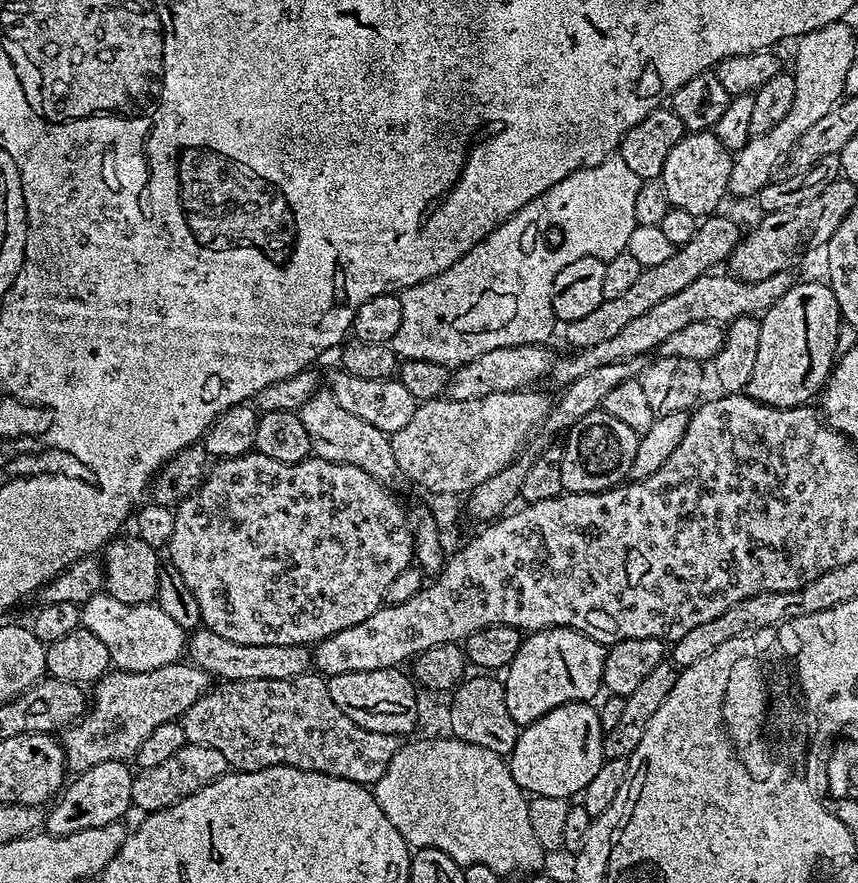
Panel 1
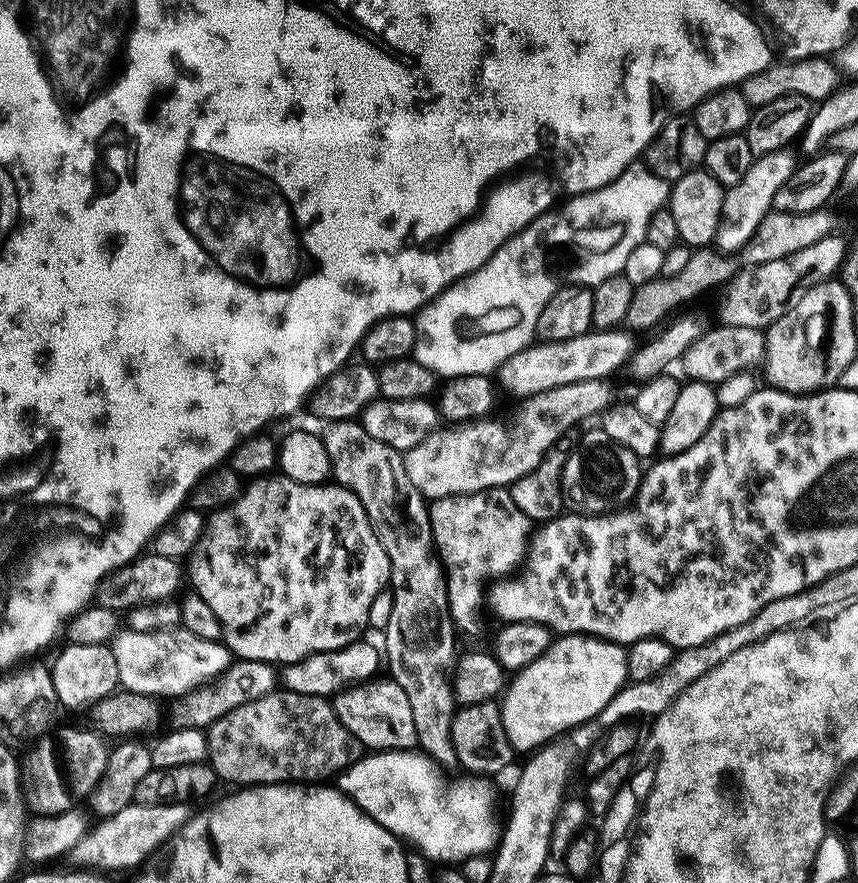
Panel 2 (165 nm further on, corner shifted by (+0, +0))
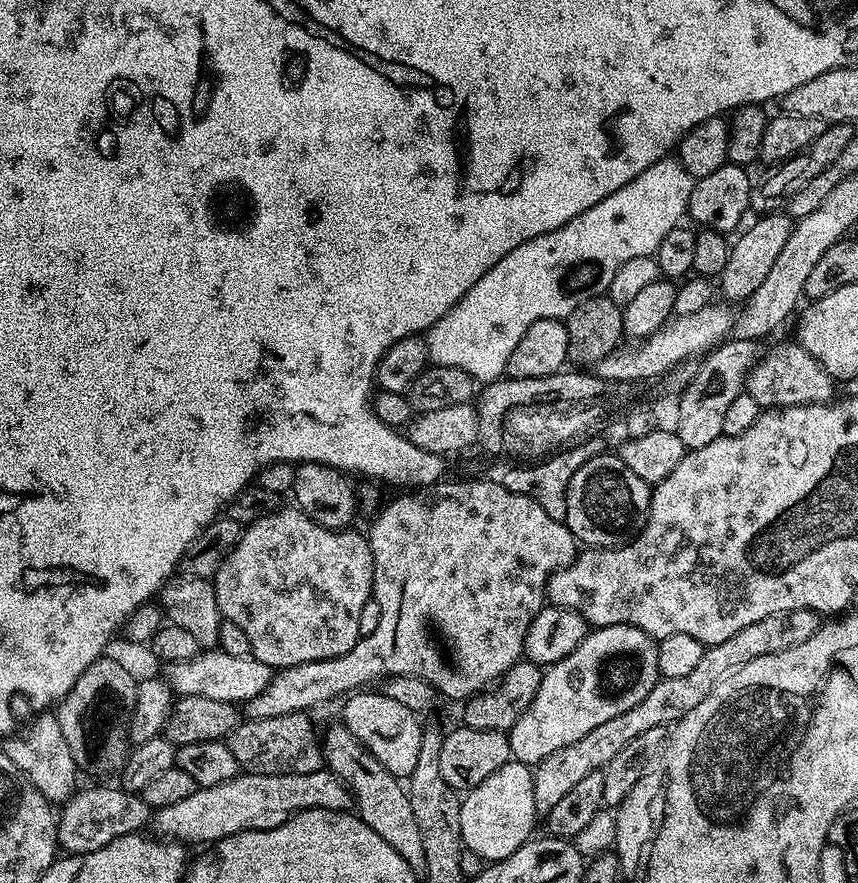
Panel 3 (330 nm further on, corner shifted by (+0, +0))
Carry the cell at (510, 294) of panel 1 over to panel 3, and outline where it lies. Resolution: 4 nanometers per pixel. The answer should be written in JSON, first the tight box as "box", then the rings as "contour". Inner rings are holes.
{"box":[426,154,693,382],"contour":[[[669,154],[642,170],[638,178],[626,182],[622,190],[614,190],[614,194],[602,198],[602,202],[590,206],[590,210],[578,214],[558,230],[530,238],[522,242],[522,246],[510,250],[510,254],[506,254],[490,271],[482,274],[482,278],[470,286],[468,293],[437,324],[428,329],[426,339],[429,361],[433,365],[466,370],[466,374],[470,374],[476,382],[501,379],[514,346],[518,346],[522,334],[526,334],[534,322],[542,318],[564,320],[591,296],[605,295],[610,278],[618,274],[618,266],[622,266],[622,262],[656,253],[658,242],[662,242],[662,238],[666,238],[666,234],[670,234],[670,230],[683,221],[680,219],[685,219],[693,183],[693,176],[680,165],[679,159]]]}

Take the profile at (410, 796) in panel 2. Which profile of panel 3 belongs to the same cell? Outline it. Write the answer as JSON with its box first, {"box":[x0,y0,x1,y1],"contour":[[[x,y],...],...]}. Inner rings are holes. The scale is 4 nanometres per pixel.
{"box":[154,770,354,845],"contour":[[[321,770],[319,772],[311,772],[310,774],[254,774],[248,772],[247,774],[238,774],[234,778],[230,778],[226,782],[222,782],[218,786],[210,786],[209,788],[197,787],[194,794],[190,794],[190,798],[182,798],[182,802],[174,802],[174,806],[166,806],[165,808],[155,809],[154,812],[154,825],[156,824],[155,831],[161,837],[171,838],[177,842],[189,842],[193,840],[194,843],[203,845],[205,842],[215,842],[226,838],[230,834],[238,834],[239,832],[249,832],[250,830],[268,830],[274,826],[278,826],[282,822],[286,822],[291,816],[296,815],[298,812],[305,812],[311,808],[325,808],[326,810],[334,810],[335,812],[345,811],[353,803],[354,797],[348,791],[347,786],[341,782],[333,772]]]}

